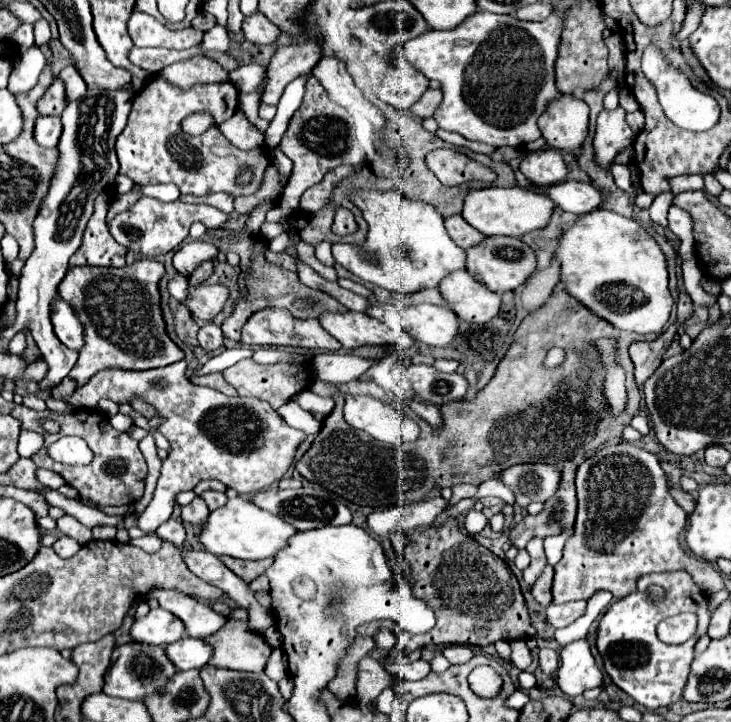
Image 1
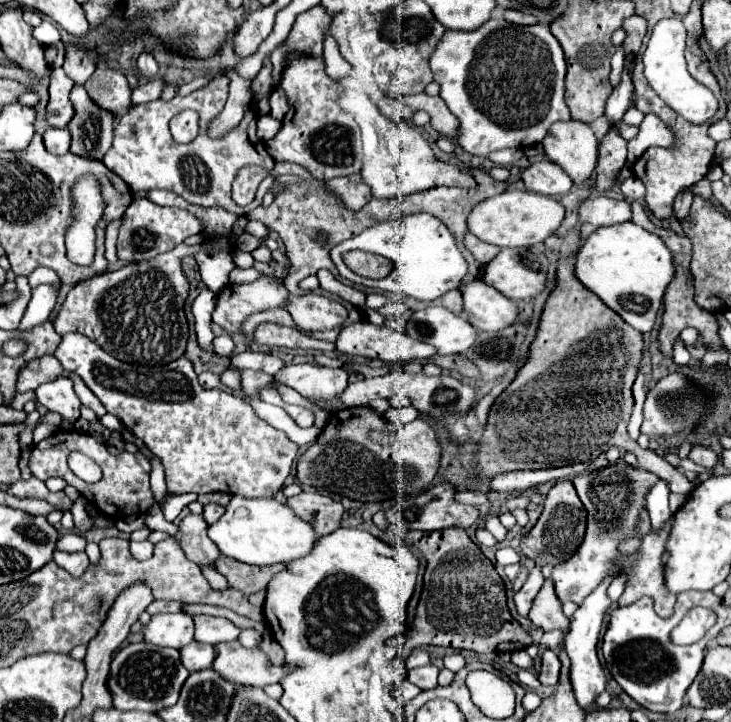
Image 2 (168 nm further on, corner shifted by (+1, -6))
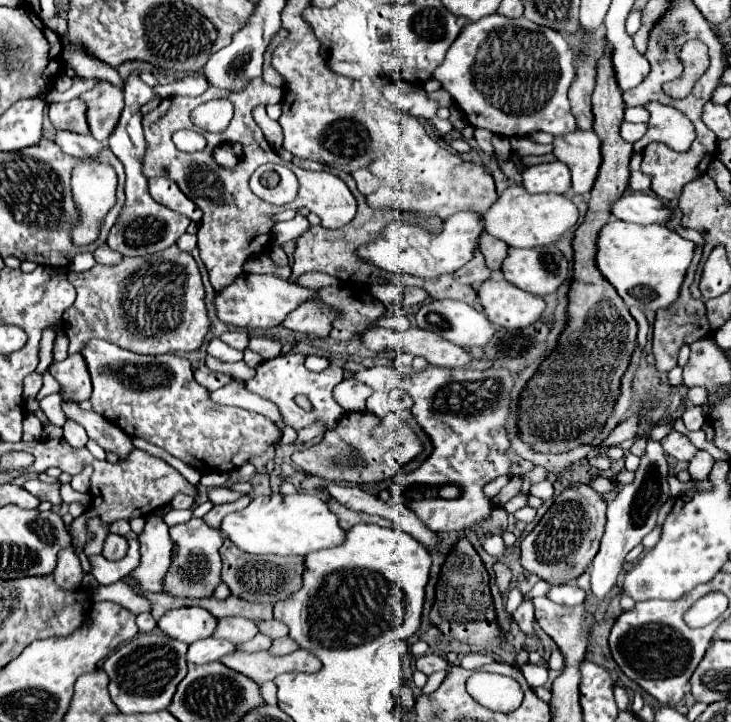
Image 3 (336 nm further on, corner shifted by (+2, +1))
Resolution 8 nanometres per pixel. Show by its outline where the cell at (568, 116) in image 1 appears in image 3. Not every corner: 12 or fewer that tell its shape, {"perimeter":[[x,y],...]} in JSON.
{"perimeter":[[595,131],[555,139],[555,157],[573,177],[573,191],[589,195],[601,165]]}

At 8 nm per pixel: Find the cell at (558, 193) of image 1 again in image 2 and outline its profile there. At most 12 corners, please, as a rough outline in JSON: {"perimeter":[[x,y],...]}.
{"perimeter":[[592,194],[580,222],[598,228],[632,220],[628,200]]}

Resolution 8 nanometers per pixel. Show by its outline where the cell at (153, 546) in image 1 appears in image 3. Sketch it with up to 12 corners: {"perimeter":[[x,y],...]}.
{"perimeter":[[129,537],[121,561],[93,555],[91,573],[99,585],[111,585],[139,565],[139,541]]}

